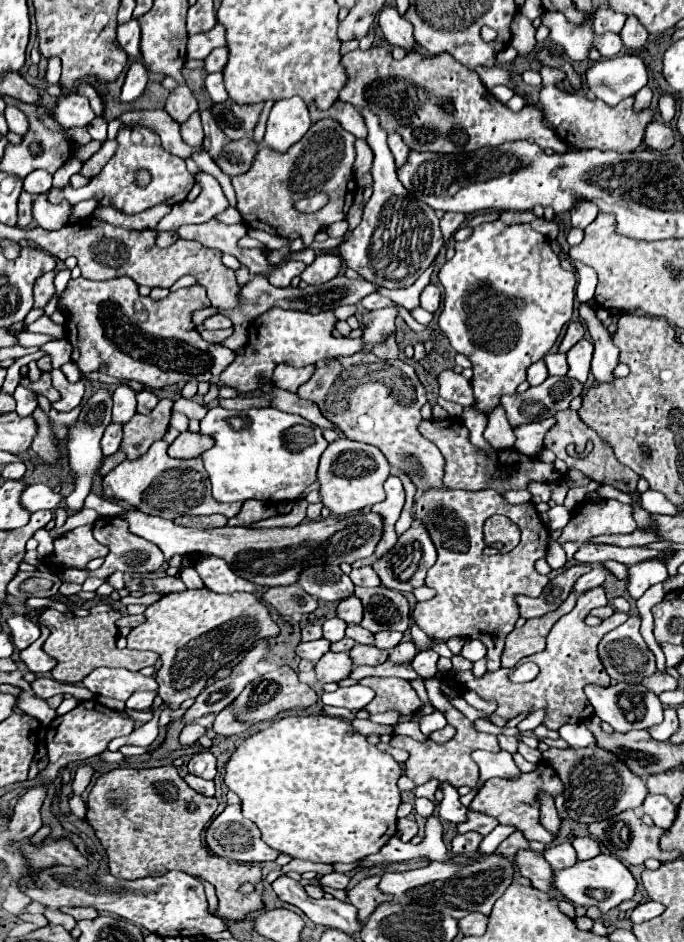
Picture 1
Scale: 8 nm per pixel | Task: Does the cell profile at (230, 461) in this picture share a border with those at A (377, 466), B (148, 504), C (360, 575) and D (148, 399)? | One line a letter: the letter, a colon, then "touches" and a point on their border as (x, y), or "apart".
A: touches (318, 460)
B: touches (210, 486)
C: apart
D: apart

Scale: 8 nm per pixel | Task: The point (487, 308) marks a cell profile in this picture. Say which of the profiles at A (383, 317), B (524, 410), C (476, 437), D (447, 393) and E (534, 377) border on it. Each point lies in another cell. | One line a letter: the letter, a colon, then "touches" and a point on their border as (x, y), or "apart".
A: apart
B: touches (507, 395)
C: touches (478, 411)
D: touches (472, 392)
E: touches (529, 366)

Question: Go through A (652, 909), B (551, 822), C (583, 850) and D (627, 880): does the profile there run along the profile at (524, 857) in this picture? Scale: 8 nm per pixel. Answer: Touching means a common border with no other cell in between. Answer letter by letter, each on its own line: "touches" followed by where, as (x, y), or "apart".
A: apart
B: apart
C: apart
D: touches (554, 887)

